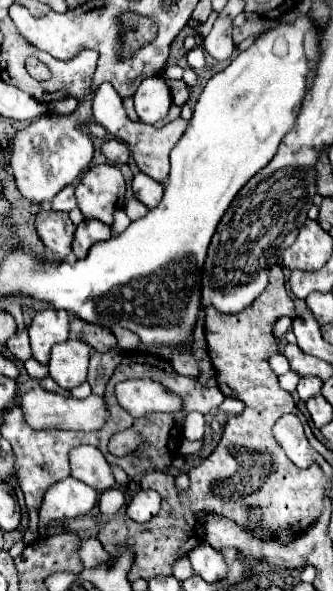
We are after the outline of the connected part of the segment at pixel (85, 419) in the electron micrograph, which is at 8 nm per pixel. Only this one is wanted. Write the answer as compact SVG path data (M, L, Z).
M41 386L31 388L31 390L21 398L21 408L23 408L23 412L25 412L27 422L29 422L35 430L41 430L41 428L99 430L99 428L103 428L103 424L105 424L107 418L109 418L109 410L107 410L107 404L105 404L105 398L103 398L103 396L91 394L91 396L85 398L85 400L79 400L79 398L73 398L73 396L65 398L65 396L61 396L61 394L47 392L47 390L43 390Z

